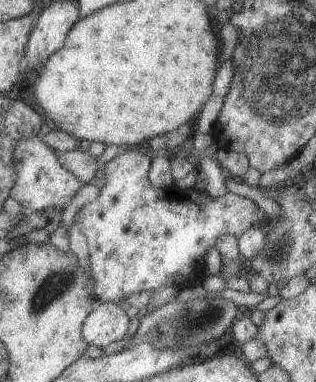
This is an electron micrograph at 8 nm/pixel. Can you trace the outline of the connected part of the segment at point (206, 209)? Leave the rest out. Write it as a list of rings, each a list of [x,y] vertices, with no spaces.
[[[133,146],[132,148],[126,148],[126,150],[122,151],[118,156],[111,158],[109,161],[106,161],[104,164],[104,178],[105,184],[99,189],[99,195],[93,200],[86,200],[84,206],[75,207],[75,210],[79,213],[79,229],[83,234],[86,243],[87,243],[87,252],[88,252],[88,260],[89,260],[89,269],[91,270],[91,278],[92,278],[92,294],[94,298],[101,301],[112,301],[116,303],[119,297],[127,297],[131,293],[142,292],[142,290],[155,290],[164,286],[166,282],[168,282],[169,276],[172,274],[183,274],[186,276],[190,276],[190,274],[199,274],[203,272],[202,278],[206,276],[204,273],[204,264],[202,260],[202,256],[204,254],[204,250],[210,247],[216,247],[215,238],[222,233],[231,234],[232,236],[237,236],[240,233],[243,233],[250,225],[267,225],[269,222],[267,217],[258,209],[256,203],[252,200],[242,197],[239,195],[235,195],[230,193],[230,191],[226,191],[224,195],[216,198],[212,198],[208,196],[206,192],[196,191],[192,188],[190,189],[178,189],[176,186],[167,185],[163,189],[155,188],[150,185],[148,181],[148,166],[150,166],[152,154],[149,151],[144,151],[139,146]]]

